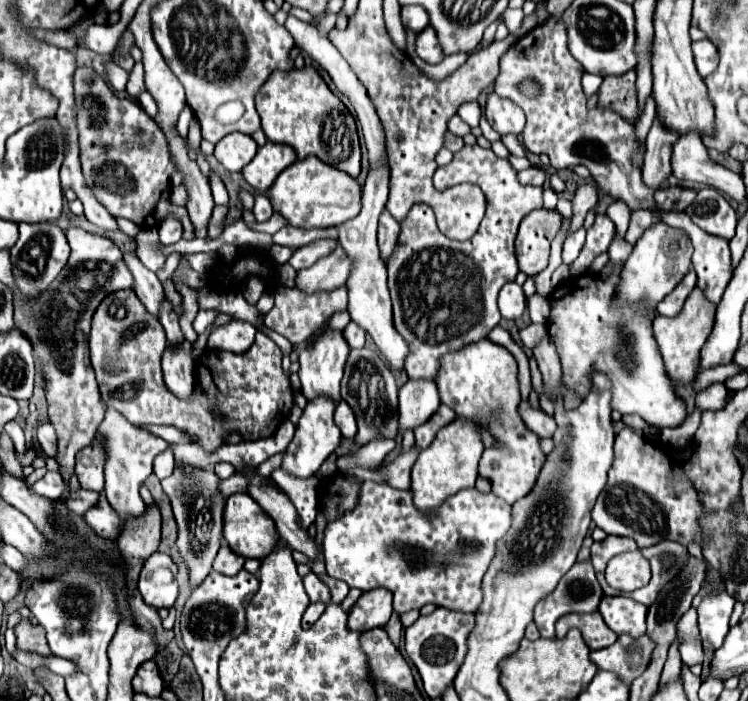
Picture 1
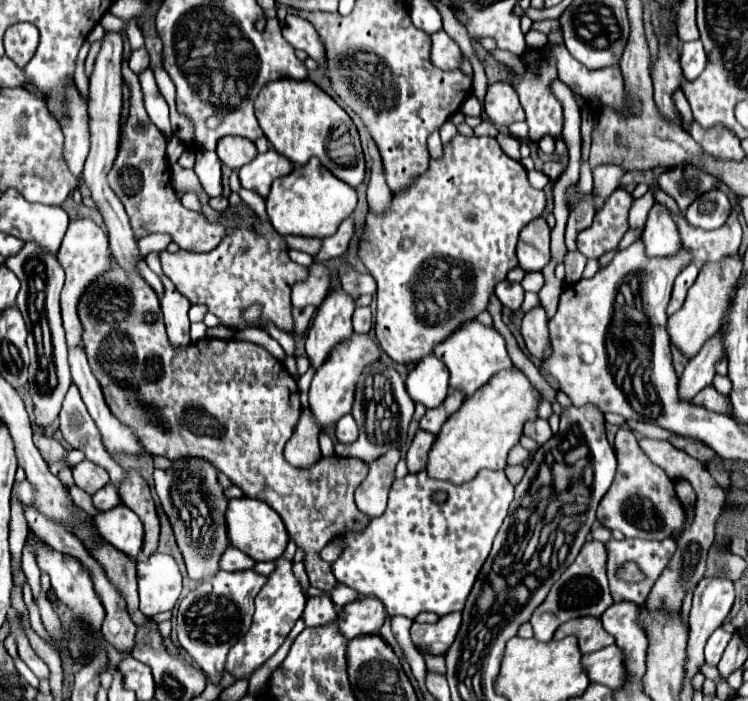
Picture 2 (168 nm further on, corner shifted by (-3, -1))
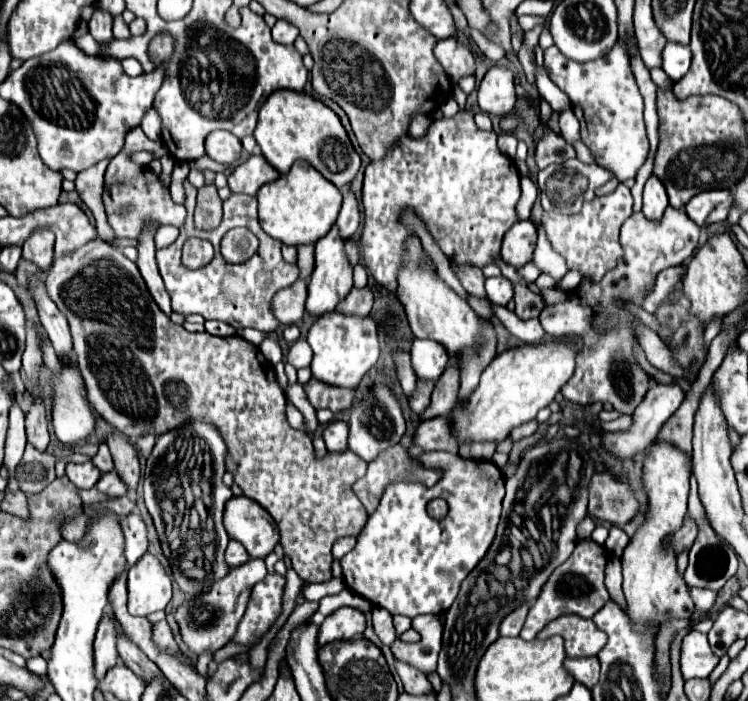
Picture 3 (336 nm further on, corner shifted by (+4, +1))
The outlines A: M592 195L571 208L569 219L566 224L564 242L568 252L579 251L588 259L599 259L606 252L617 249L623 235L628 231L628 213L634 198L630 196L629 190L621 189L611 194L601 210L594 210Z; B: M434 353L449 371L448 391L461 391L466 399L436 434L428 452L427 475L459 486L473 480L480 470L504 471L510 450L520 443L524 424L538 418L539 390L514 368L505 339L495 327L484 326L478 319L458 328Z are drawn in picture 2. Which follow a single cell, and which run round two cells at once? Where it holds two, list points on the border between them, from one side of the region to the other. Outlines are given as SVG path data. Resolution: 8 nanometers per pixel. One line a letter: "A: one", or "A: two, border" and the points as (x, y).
A: two, border (596, 211), (589, 225), (576, 235), (575, 242), (578, 250)
B: two, border (513, 368), (497, 372), (481, 387), (466, 397)

